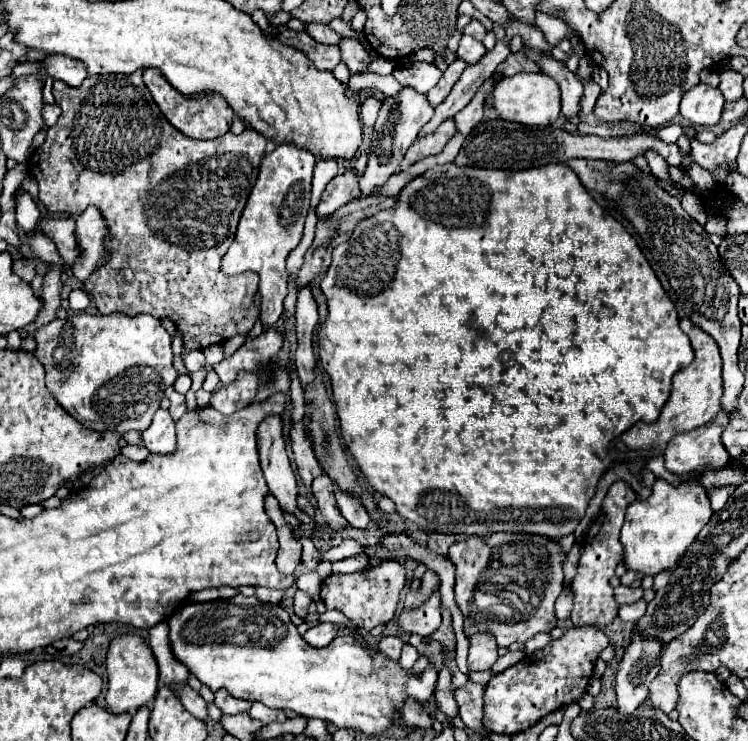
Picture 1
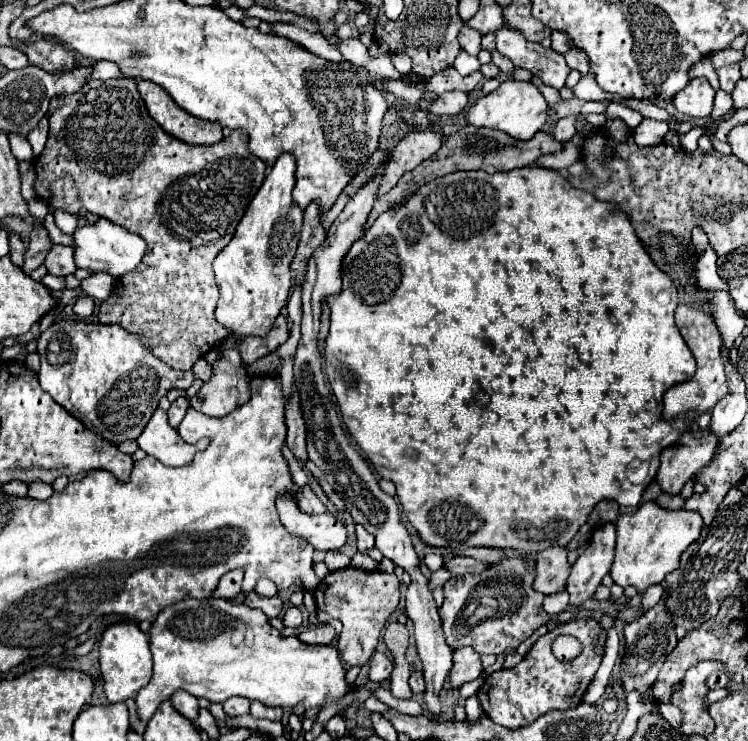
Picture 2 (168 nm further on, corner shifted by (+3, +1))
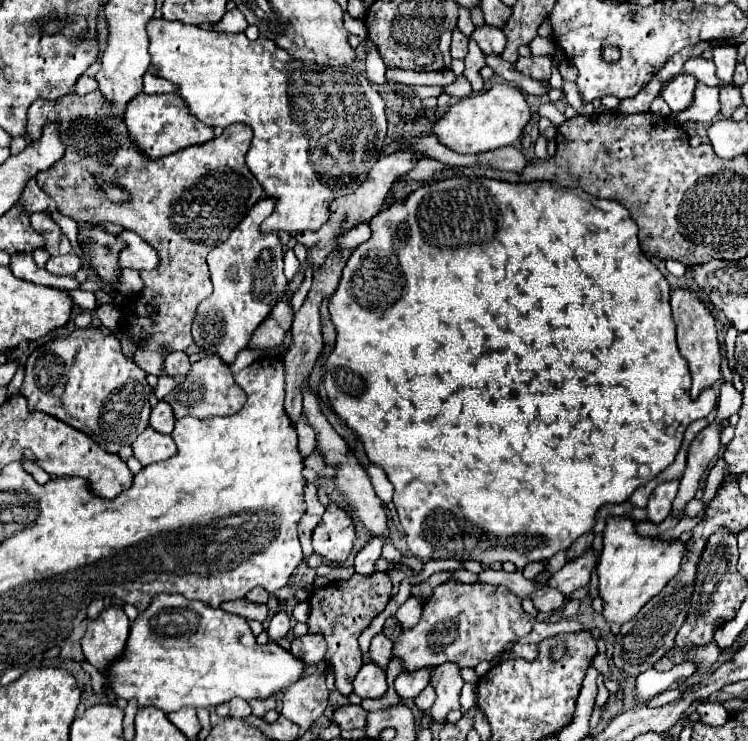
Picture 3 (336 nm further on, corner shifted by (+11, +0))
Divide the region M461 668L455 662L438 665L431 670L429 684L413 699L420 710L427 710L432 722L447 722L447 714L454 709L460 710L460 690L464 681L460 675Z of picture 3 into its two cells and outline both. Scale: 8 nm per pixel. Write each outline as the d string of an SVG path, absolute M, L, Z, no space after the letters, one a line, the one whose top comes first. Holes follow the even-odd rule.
M447 662L438 665L431 670L429 684L433 685L436 691L436 701L427 710L432 722L442 724L447 722L447 714L454 709L460 710L460 690L464 681L460 675L461 668L455 662Z
M428 684L413 701L413 704L416 705L418 709L429 710L434 704L434 701L436 701L436 691L434 690L433 685Z

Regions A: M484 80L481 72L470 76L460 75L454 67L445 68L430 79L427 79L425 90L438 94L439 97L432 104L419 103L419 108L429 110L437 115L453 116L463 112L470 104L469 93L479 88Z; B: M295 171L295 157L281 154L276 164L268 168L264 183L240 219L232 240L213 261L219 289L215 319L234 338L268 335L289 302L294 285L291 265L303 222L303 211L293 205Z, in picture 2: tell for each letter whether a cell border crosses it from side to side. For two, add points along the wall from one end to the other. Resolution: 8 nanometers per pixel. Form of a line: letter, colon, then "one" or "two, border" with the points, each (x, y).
A: two, border (467, 94), (461, 90), (451, 90), (439, 95)
B: one

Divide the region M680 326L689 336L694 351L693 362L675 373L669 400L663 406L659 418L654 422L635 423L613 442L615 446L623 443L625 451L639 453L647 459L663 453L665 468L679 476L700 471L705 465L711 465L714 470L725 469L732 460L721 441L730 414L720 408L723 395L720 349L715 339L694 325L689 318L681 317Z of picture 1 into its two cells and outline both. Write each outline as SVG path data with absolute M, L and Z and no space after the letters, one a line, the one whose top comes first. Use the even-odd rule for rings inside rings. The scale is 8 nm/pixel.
M681 317L682 331L689 336L694 359L690 365L675 373L672 379L672 389L669 400L663 406L659 418L654 422L638 422L620 437L615 438L613 445L623 443L627 452L639 453L641 457L652 458L665 452L669 441L680 433L687 433L703 427L714 419L719 412L723 395L722 385L722 357L720 349L703 329L694 325L689 318Z
M720 408L715 418L711 419L703 427L687 433L680 433L674 437L674 440L669 441L663 453L665 468L669 472L681 476L684 473L691 474L692 471L700 471L705 465L711 465L714 470L725 469L725 467L729 466L729 462L732 459L731 456L728 456L728 451L724 449L721 441L721 435L725 430L725 426L729 423L729 418L730 414L726 413L723 408Z

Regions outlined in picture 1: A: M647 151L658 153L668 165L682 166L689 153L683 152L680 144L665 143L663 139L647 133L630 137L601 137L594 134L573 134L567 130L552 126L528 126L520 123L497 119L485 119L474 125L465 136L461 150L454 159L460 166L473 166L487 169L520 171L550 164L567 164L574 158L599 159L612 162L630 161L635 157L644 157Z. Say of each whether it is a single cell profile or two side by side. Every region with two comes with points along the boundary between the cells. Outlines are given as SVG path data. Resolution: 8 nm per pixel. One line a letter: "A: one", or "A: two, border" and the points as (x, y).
A: one

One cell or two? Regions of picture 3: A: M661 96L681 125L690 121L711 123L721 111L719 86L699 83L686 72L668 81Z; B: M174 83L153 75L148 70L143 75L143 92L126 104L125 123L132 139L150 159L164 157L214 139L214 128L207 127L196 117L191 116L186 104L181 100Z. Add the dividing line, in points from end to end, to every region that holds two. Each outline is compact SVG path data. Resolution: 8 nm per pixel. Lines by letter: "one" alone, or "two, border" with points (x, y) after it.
A: two, border (698, 82), (695, 85), (691, 105), (675, 114)
B: two, border (143, 92), (159, 93), (174, 92)

